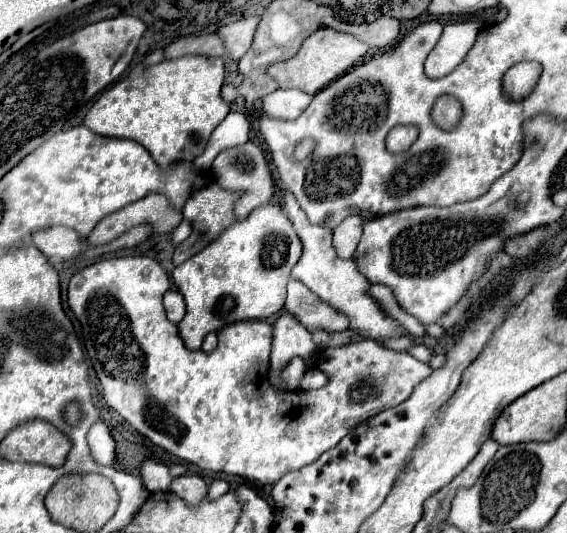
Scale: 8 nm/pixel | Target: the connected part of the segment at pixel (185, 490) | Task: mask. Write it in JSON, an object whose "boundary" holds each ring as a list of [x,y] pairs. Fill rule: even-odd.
{"boundary":[[[187,474],[187,476],[175,478],[171,482],[169,490],[175,492],[177,496],[181,496],[183,500],[187,500],[189,506],[197,506],[199,500],[207,496],[207,484],[205,484],[205,480],[201,476],[195,476],[195,474],[193,476]]]}

